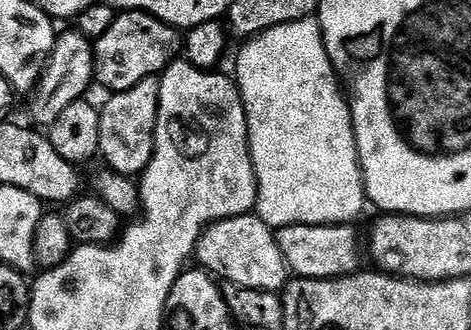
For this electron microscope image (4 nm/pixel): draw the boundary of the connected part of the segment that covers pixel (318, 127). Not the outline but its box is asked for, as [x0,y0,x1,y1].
[234,16,366,230]

